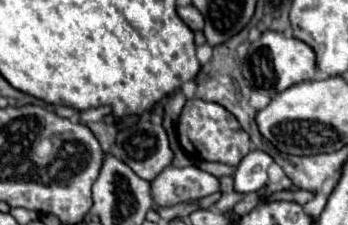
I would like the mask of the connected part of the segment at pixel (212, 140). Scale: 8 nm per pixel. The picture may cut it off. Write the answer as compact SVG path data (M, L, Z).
M188 99L178 123L176 123L176 137L180 147L192 157L192 159L204 159L204 161L218 161L226 163L230 167L236 167L242 157L250 151L250 137L240 127L238 119L228 113L222 105L204 101L204 99Z

